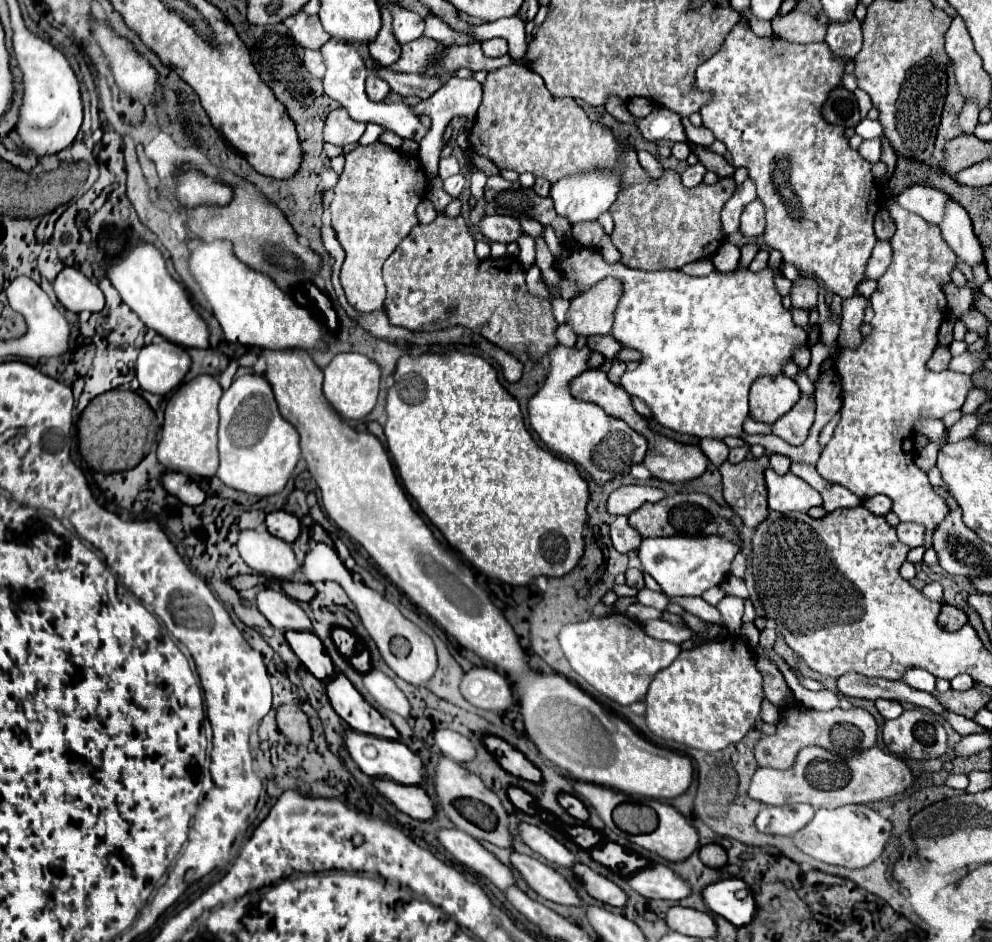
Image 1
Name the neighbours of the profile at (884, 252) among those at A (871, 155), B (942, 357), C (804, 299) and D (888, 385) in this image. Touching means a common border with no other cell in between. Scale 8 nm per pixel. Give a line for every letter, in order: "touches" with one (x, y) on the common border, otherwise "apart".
A: apart
B: apart
C: apart
D: touches (890, 259)

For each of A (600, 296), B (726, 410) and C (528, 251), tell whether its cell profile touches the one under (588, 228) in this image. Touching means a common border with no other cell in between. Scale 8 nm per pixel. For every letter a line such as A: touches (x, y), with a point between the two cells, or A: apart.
A: apart
B: touches (582, 243)
C: apart

